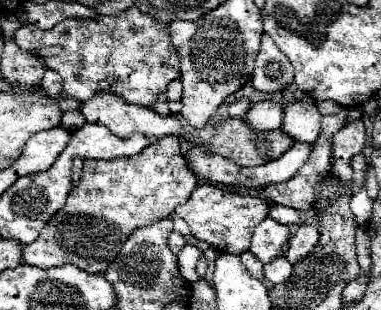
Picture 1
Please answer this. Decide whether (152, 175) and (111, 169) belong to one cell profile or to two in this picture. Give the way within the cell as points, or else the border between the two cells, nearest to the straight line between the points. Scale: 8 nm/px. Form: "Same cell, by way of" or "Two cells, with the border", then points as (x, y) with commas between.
Same cell, by way of (121, 173)

